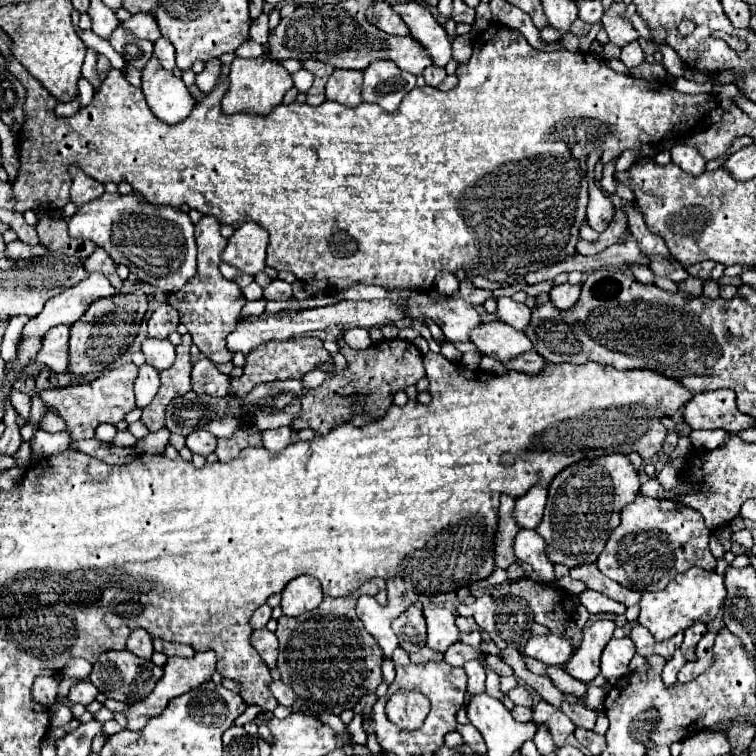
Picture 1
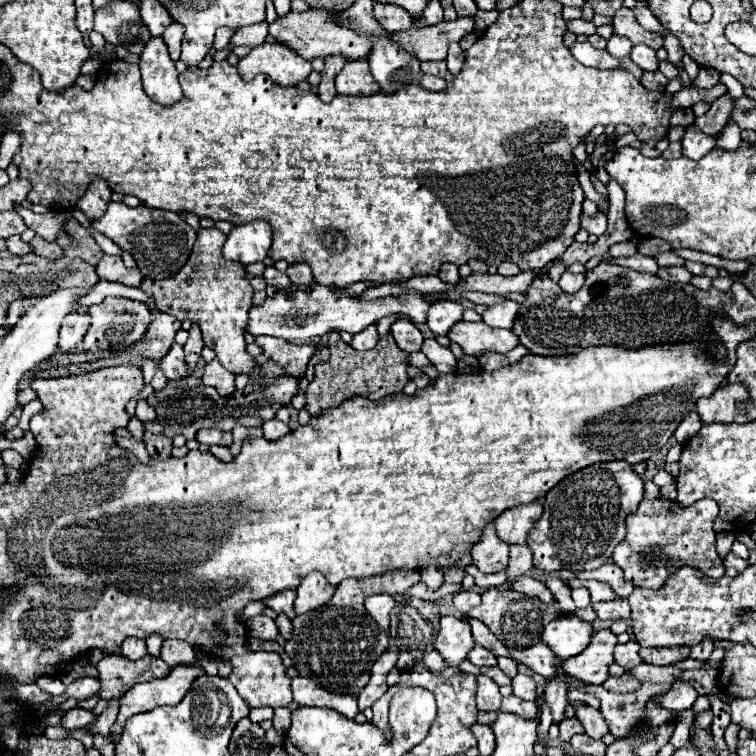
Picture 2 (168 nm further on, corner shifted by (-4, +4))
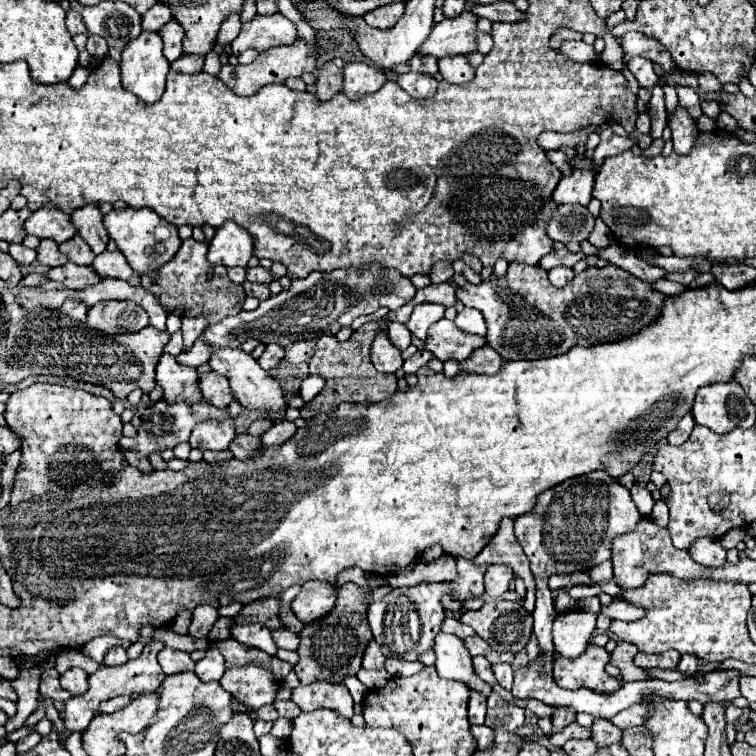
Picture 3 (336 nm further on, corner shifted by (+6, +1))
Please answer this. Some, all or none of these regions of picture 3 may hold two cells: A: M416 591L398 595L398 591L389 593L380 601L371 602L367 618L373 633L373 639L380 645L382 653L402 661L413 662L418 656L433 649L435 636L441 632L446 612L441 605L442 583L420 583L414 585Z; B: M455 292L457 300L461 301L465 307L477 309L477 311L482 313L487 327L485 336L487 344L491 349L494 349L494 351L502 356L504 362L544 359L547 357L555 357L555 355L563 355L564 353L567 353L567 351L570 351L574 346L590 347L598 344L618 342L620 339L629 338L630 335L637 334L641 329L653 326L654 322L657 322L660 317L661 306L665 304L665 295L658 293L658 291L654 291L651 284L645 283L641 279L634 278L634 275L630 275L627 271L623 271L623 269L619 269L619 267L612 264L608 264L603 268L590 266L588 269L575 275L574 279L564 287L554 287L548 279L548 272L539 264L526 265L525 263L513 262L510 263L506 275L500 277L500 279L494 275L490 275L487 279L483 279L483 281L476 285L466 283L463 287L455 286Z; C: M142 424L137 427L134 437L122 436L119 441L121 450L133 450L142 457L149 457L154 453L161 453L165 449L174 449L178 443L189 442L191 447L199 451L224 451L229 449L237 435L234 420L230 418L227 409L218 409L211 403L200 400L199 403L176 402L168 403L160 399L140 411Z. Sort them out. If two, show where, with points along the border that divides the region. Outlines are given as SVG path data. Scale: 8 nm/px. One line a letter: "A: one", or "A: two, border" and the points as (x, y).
A: one
B: one
C: two, border (229, 417), (219, 420), (209, 418), (199, 422), (192, 429), (189, 441)

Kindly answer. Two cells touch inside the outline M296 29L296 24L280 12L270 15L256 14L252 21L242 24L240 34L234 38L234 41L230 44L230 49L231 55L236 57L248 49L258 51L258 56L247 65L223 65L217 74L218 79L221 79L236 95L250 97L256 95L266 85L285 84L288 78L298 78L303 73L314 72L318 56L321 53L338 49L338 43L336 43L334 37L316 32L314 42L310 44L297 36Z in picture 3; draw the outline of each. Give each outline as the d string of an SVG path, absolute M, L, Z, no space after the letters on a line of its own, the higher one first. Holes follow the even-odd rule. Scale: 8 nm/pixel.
M275 12L270 15L256 14L252 21L242 24L240 34L230 44L231 55L238 57L248 49L255 49L260 54L263 51L268 51L268 49L280 45L293 44L297 42L296 29L296 24L288 20L280 12Z
M317 33L314 35L314 42L307 43L304 39L297 36L297 42L288 45L280 45L263 51L258 54L256 59L250 64L245 65L223 65L220 72L217 74L218 79L221 79L228 88L236 95L241 97L250 97L256 95L260 89L266 85L271 84L285 84L288 78L298 78L303 73L314 72L317 66L317 59L321 53L328 53L328 51L336 51L338 43L336 39L327 36L324 33Z

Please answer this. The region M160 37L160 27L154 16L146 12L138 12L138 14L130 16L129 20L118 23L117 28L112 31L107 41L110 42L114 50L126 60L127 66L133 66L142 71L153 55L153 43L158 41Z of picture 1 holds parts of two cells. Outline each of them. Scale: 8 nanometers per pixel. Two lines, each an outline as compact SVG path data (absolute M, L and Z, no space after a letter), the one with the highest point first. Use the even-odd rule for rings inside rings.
M138 12L130 16L129 20L123 22L123 26L132 33L134 37L149 40L154 43L161 37L160 27L152 14Z
M118 23L107 41L126 60L127 66L133 66L141 71L153 55L153 43L134 37L132 33L128 33L123 23Z

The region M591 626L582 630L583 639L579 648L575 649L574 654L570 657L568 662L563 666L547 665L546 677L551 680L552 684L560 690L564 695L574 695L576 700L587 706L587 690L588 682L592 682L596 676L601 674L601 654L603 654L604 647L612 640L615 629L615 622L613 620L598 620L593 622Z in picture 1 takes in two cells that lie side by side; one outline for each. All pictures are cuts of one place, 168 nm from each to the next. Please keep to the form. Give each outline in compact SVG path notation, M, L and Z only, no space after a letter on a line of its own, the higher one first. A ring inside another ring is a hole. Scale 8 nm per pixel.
M598 620L582 630L583 639L579 648L568 662L563 664L565 672L584 684L592 682L601 674L601 654L604 647L612 640L615 629L613 620Z
M547 665L545 675L564 695L574 695L576 700L580 700L581 704L587 706L588 686L584 682L572 678L565 672L563 666Z

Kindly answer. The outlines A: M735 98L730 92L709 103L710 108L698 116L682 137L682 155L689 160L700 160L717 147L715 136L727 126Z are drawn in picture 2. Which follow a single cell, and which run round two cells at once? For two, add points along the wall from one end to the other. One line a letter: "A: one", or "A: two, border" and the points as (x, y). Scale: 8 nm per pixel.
A: two, border (690, 127), (702, 132), (714, 137)

